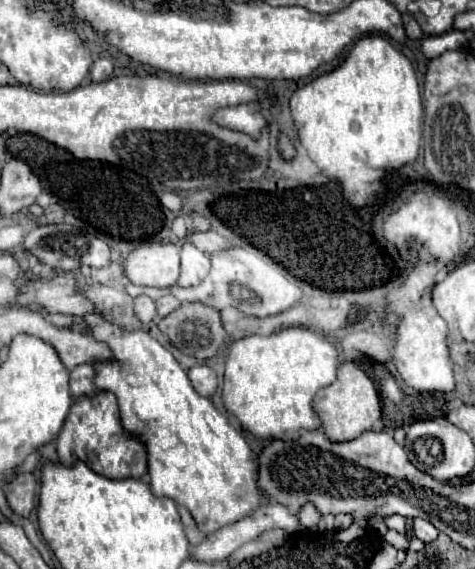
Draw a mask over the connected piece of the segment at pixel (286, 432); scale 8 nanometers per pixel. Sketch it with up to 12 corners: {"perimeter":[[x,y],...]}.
{"perimeter":[[284,328],[232,344],[222,402],[262,440],[318,430],[332,342]]}

